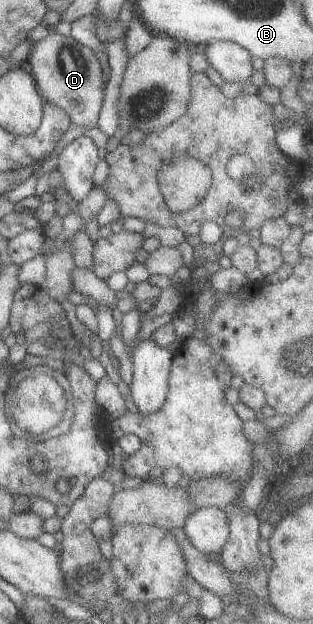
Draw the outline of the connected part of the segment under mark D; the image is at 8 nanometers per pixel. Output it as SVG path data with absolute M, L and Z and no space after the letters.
M48 33L43 39L31 43L27 53L30 73L38 94L46 103L56 105L66 113L68 121L80 128L95 127L103 101L102 72L92 49L75 46L70 37Z

